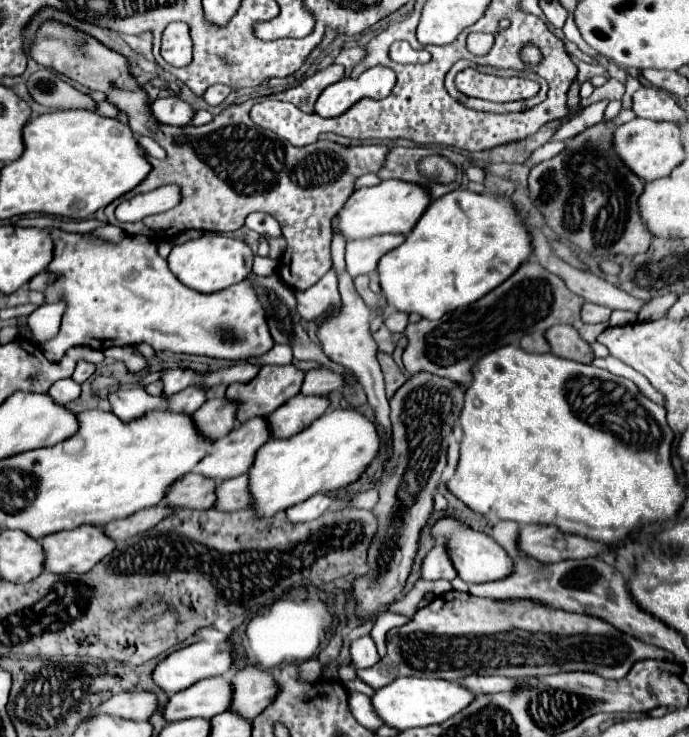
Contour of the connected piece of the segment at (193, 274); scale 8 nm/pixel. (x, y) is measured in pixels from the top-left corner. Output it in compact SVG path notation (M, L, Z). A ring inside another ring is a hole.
M206 233L202 239L192 239L176 245L168 255L168 267L186 287L200 293L214 293L246 279L246 275L252 271L252 259L254 255L244 241L218 233Z

